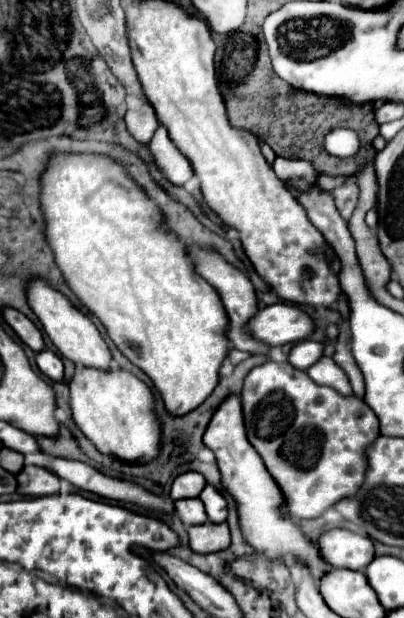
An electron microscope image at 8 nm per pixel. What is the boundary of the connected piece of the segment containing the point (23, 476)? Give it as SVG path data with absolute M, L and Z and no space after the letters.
M24 466L16 480L18 492L24 496L50 496L58 494L60 490L60 478L54 472L38 466Z

